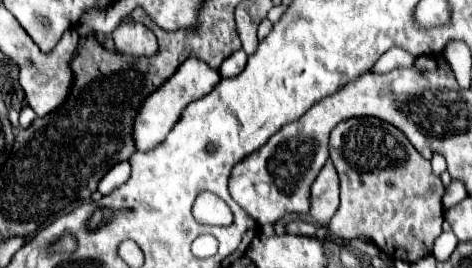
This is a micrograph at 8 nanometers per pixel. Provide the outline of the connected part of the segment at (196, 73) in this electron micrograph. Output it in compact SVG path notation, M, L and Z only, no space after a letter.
M189 57L183 65L179 65L177 73L169 77L163 87L159 87L143 105L139 107L139 113L135 115L135 125L133 125L133 137L135 137L135 149L137 151L151 151L167 133L173 129L175 121L181 117L181 111L195 99L205 97L217 83L221 81L221 75L217 69L211 69L205 65L205 61L199 61L197 57Z

